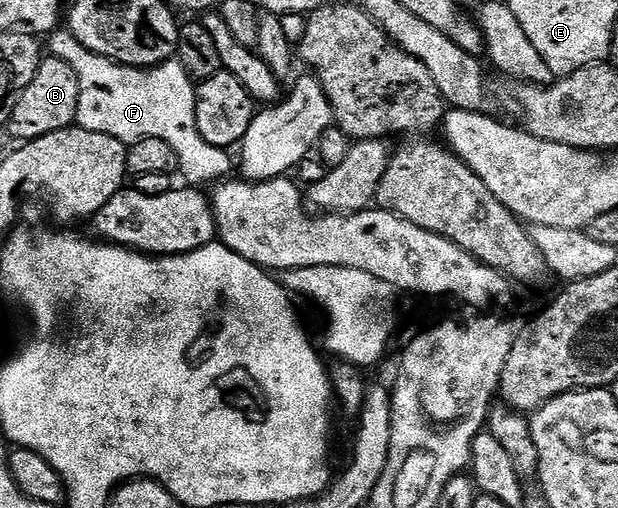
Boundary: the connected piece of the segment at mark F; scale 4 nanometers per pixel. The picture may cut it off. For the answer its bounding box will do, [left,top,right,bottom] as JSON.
[50,27,234,187]

